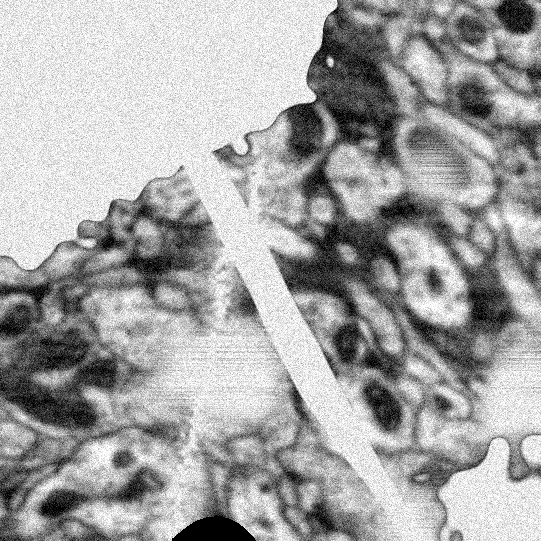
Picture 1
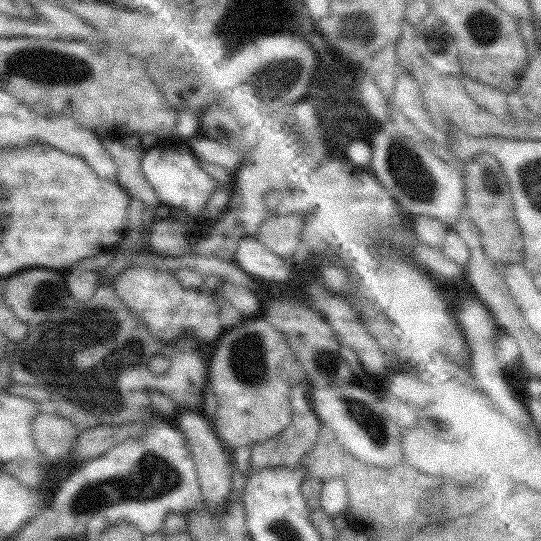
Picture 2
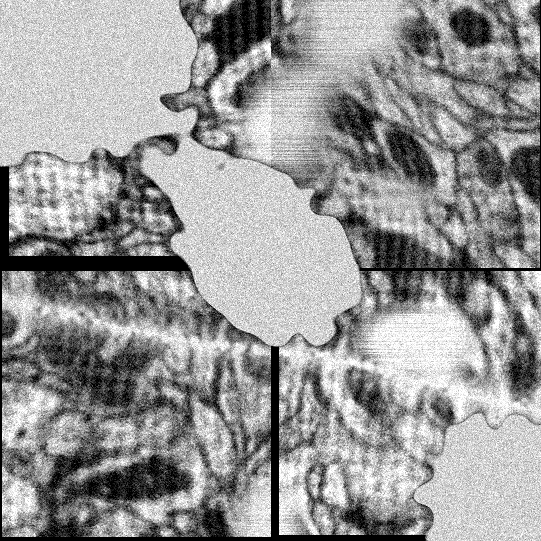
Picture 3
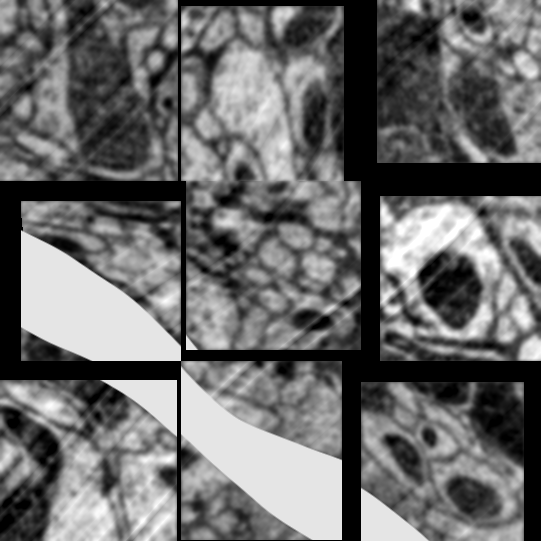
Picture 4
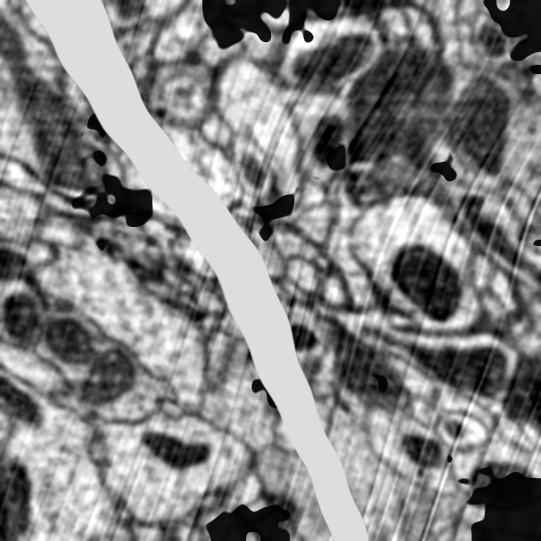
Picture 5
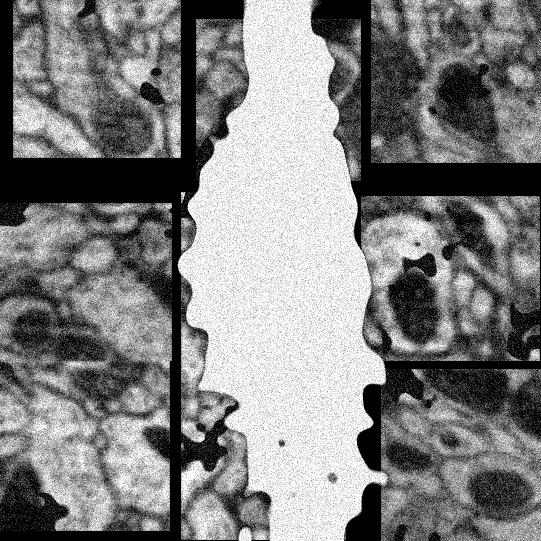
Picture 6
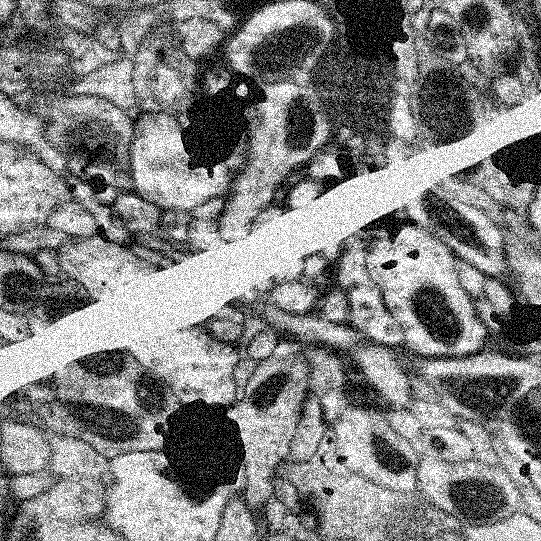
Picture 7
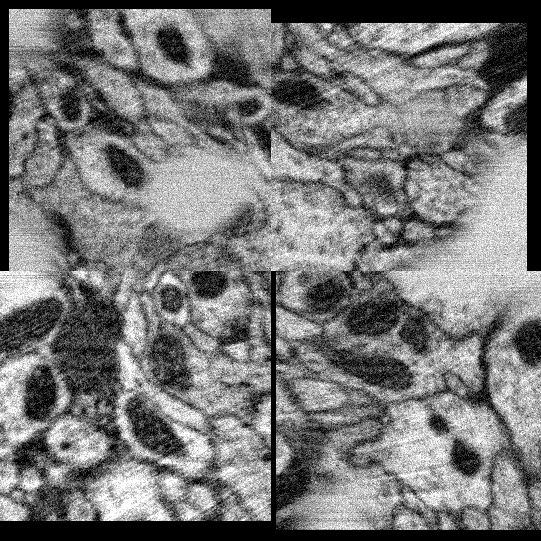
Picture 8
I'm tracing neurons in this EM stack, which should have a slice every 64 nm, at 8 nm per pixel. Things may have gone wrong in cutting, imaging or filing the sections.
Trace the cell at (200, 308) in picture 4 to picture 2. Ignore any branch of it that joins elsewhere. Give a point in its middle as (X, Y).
(156, 296)

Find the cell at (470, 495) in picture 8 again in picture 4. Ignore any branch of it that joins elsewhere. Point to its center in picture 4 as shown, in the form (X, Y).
(161, 494)

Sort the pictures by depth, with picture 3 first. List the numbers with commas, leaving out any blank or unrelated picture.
3, 2, 1, 8, 7, 6, 5, 4

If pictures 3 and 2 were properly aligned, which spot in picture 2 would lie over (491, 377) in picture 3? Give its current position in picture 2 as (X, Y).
(482, 376)

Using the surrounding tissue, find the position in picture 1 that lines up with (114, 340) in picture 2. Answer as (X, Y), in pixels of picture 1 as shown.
(82, 359)

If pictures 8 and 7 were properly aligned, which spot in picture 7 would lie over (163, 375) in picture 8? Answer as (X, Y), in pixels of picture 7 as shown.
(438, 122)

